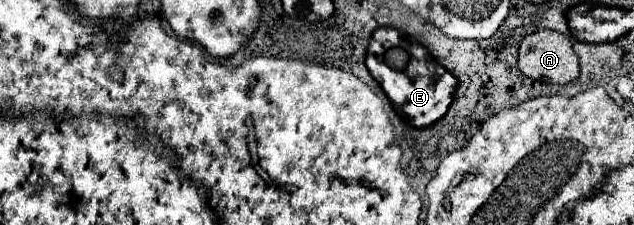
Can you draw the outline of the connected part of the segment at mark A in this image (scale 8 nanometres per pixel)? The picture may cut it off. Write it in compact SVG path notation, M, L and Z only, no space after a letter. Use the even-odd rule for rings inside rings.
M537 31L521 41L519 71L533 81L569 83L579 77L579 59L569 37L557 31Z

